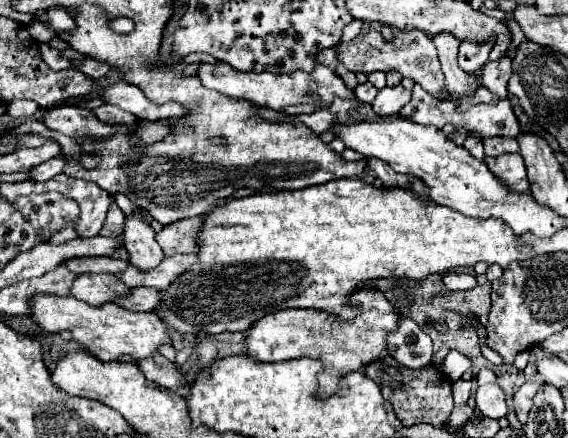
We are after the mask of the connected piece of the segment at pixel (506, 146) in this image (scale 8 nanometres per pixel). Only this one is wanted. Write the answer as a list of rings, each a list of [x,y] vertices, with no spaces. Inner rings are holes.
[[[495,137],[495,139],[483,139],[485,145],[485,155],[487,157],[497,157],[503,153],[517,153],[519,143],[515,137]]]

